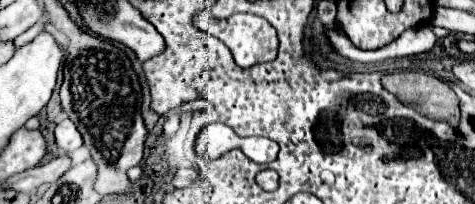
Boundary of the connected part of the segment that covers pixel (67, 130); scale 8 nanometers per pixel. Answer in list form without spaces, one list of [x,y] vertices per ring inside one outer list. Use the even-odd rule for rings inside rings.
[[[70,118],[60,120],[56,124],[54,134],[56,134],[56,144],[62,152],[74,152],[76,148],[82,146],[82,136],[80,136],[80,132],[76,130],[76,126]]]

